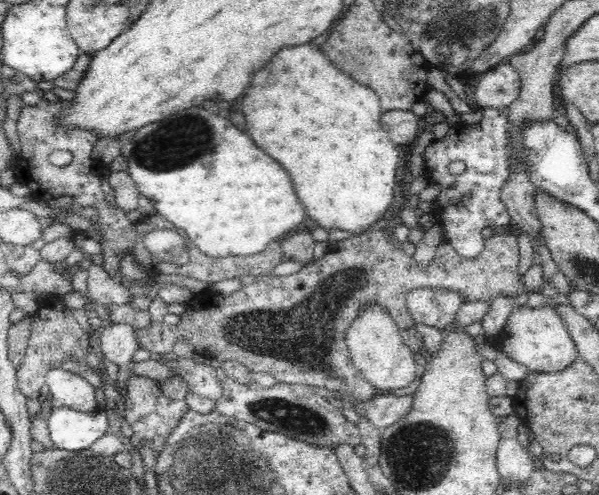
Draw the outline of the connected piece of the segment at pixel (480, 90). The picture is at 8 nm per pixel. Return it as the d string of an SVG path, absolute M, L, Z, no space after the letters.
M509 63L493 66L474 86L474 101L481 108L508 108L519 97L520 75Z

